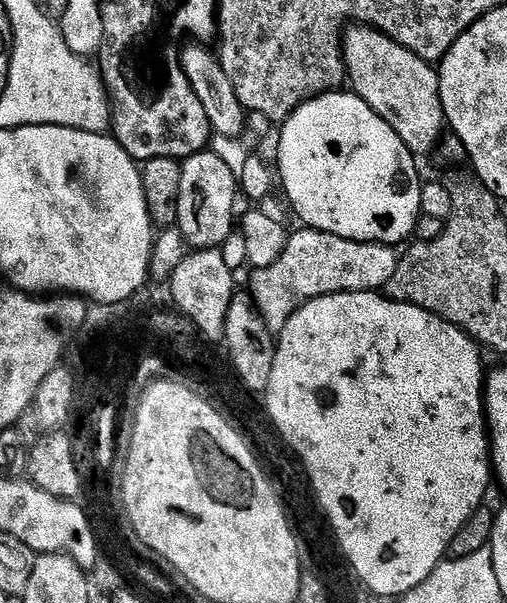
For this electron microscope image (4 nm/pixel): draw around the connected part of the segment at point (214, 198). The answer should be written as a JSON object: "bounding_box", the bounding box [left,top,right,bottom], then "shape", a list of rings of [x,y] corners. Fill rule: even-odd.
{"bounding_box":[175,150,237,249],"shape":[[[210,150],[194,152],[182,161],[183,173],[181,174],[181,190],[177,194],[177,206],[175,207],[175,224],[179,233],[183,235],[188,249],[222,248],[225,238],[229,238],[237,224],[237,212],[235,216],[235,192],[237,196],[237,177],[217,154]]]}

